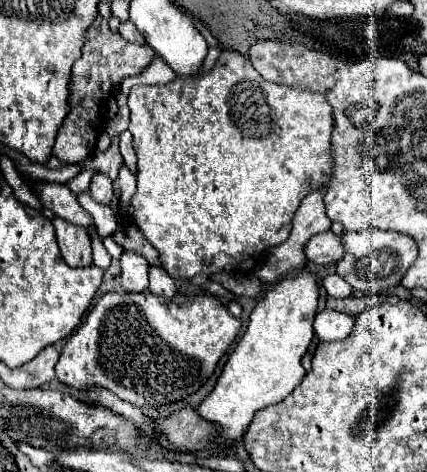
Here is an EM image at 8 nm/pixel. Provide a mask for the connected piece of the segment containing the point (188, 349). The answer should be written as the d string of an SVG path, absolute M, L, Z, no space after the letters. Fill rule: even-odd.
M151 292L101 296L77 332L65 340L61 358L55 366L57 380L77 390L99 384L115 392L121 400L137 406L161 406L167 402L179 402L197 392L207 382L221 356L237 338L239 328L241 320L233 318L215 296L207 294L175 294L173 298L159 298ZM149 332L157 334L159 338L149 338Z

